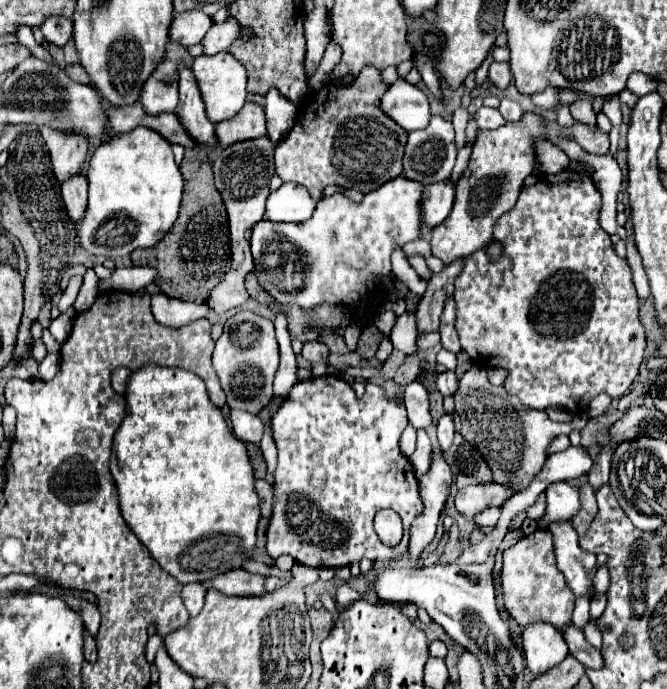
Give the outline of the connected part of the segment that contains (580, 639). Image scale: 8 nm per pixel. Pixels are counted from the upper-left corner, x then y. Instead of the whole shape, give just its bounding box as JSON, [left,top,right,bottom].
[562,621,604,669]

